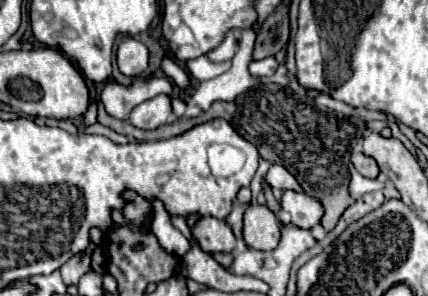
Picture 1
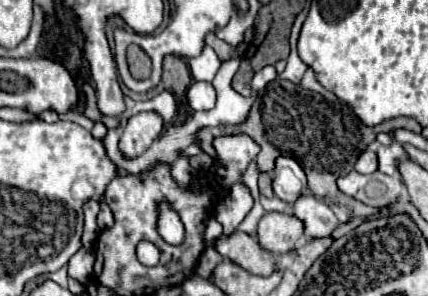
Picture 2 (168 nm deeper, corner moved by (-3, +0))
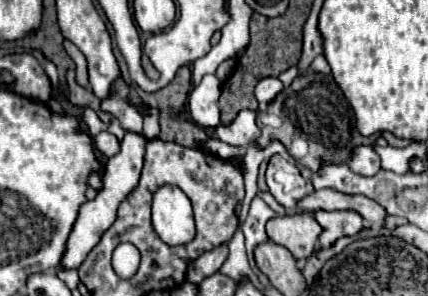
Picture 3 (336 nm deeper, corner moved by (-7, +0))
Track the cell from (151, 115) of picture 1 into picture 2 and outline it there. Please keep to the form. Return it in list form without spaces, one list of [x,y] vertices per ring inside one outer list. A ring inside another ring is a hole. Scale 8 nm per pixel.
[[[143,111],[127,121],[119,147],[127,157],[137,157],[153,143],[155,137],[161,135],[161,131],[163,131],[163,119],[159,119],[155,111]]]

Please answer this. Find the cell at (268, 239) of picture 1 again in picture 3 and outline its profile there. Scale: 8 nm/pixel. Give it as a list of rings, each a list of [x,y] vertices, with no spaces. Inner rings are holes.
[[[311,213],[275,217],[267,223],[269,239],[287,247],[295,259],[307,259],[315,251],[315,241],[319,239],[321,231],[323,227]]]

